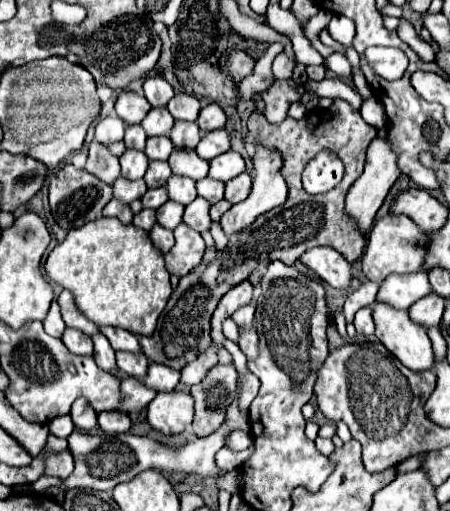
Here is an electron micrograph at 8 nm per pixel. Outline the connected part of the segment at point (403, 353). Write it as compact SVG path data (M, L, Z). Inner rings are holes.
M376 302L372 310L376 338L388 348L388 352L414 372L430 370L434 364L434 352L426 328L412 322L406 310L396 310L382 302Z

